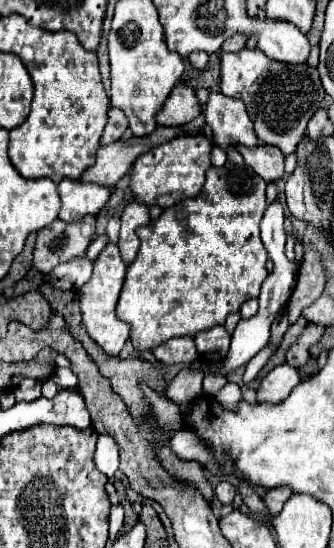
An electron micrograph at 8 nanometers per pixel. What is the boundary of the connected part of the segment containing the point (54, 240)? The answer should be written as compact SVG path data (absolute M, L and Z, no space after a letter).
M85 216L77 222L63 222L57 218L53 224L37 232L37 244L33 254L33 266L49 274L55 266L71 262L85 254L95 234L95 216Z

